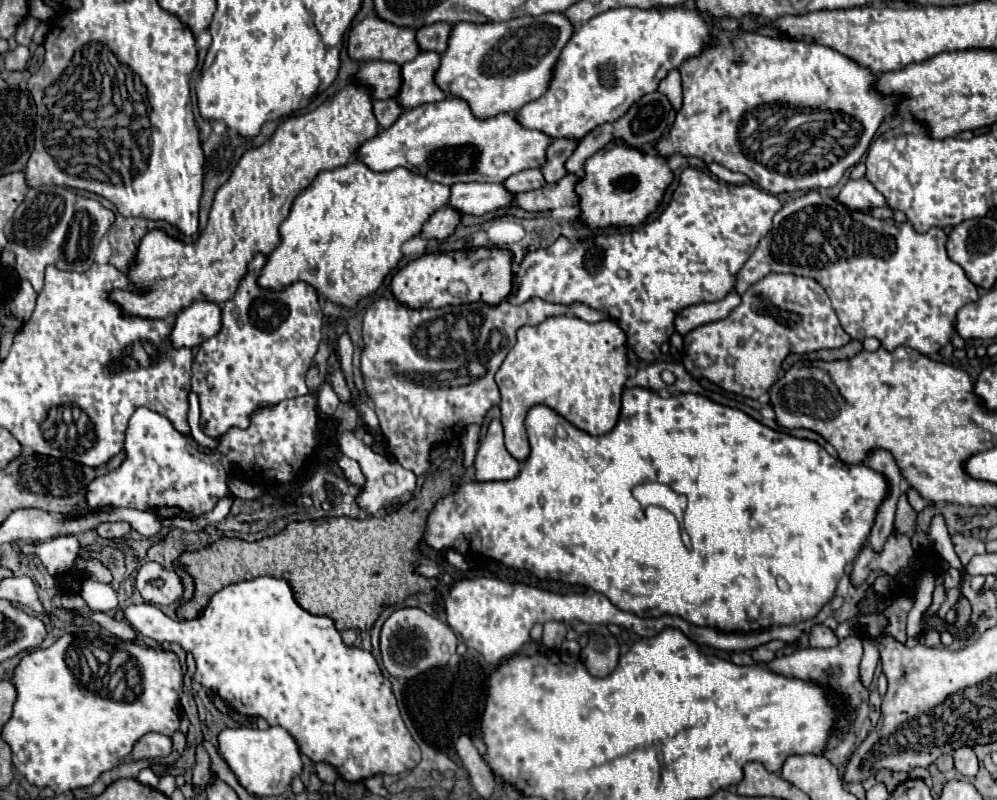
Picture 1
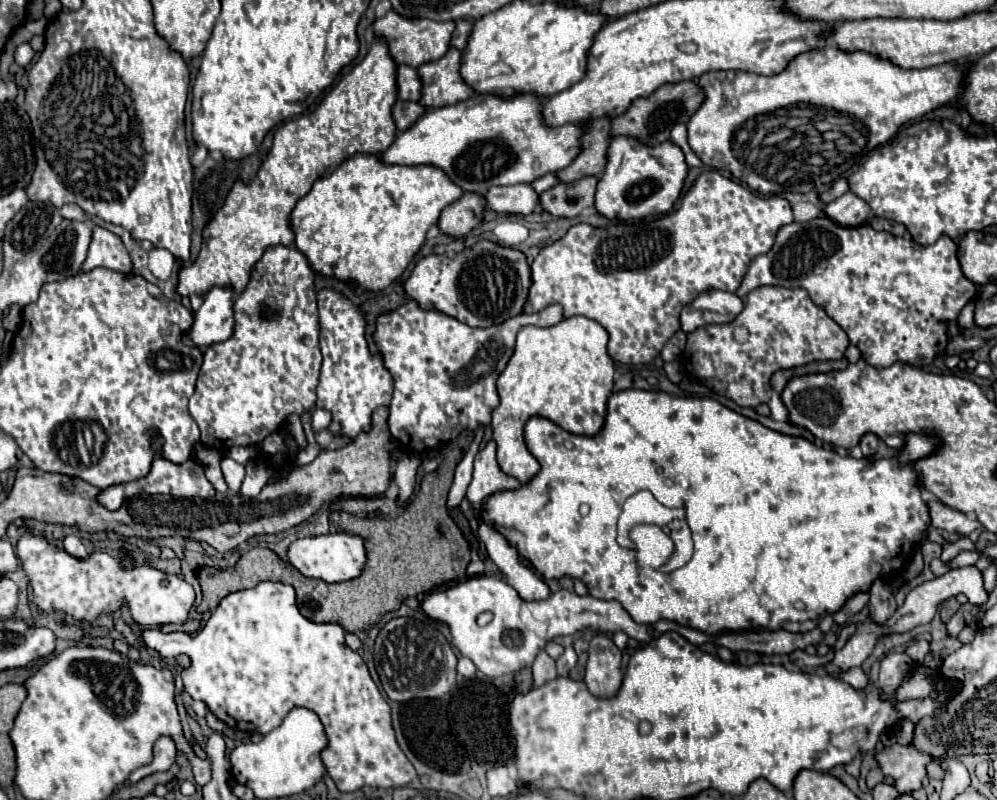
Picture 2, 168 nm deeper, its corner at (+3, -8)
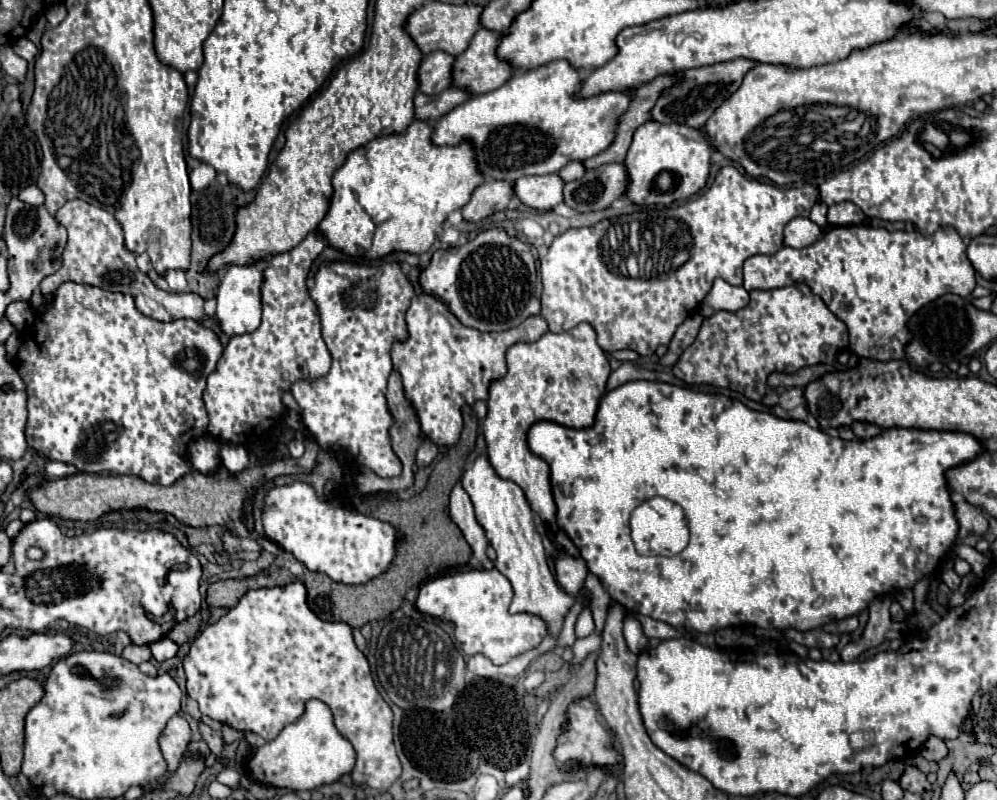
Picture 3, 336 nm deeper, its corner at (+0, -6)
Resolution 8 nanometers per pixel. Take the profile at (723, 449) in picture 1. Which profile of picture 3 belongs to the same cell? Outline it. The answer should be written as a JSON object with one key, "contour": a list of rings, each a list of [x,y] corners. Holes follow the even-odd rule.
{"contour":[[[627,382],[611,392],[607,392],[597,410],[595,426],[575,430],[561,426],[557,422],[539,420],[529,428],[527,444],[533,454],[543,458],[549,464],[551,470],[551,492],[557,506],[555,514],[555,530],[547,530],[547,534],[553,538],[557,530],[565,532],[575,548],[579,550],[581,558],[585,560],[591,574],[595,574],[611,600],[619,602],[629,612],[639,612],[643,616],[651,616],[655,620],[663,620],[671,626],[683,626],[695,632],[715,632],[719,628],[727,626],[739,626],[739,624],[753,624],[759,628],[775,628],[775,630],[813,630],[823,626],[823,622],[841,620],[853,614],[859,614],[869,606],[869,602],[875,596],[889,594],[893,590],[901,588],[913,588],[913,584],[933,574],[935,568],[943,562],[943,556],[947,556],[947,550],[951,548],[951,542],[957,538],[957,518],[953,514],[953,504],[949,500],[949,488],[945,484],[945,470],[951,466],[963,464],[973,460],[981,452],[981,444],[975,436],[963,434],[963,432],[935,432],[935,430],[907,430],[907,428],[889,428],[881,432],[879,436],[863,442],[845,442],[841,438],[831,438],[825,432],[811,428],[805,422],[793,422],[793,420],[781,420],[767,412],[755,412],[743,406],[739,400],[733,400],[723,394],[703,394],[685,390],[673,384],[665,382]],[[651,496],[663,496],[679,506],[689,516],[689,530],[691,540],[689,546],[671,558],[663,556],[639,556],[635,554],[633,542],[629,538],[629,512],[639,506],[643,500]],[[817,598],[823,598],[823,604],[819,608],[813,608],[813,602]]]}

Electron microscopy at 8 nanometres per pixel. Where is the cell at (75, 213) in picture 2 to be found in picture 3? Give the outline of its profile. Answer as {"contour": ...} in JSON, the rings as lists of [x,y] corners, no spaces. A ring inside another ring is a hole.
{"contour":[[[69,200],[65,206],[61,206],[55,212],[55,218],[59,224],[63,224],[69,232],[69,242],[63,252],[63,268],[55,274],[47,276],[41,282],[43,296],[51,296],[55,288],[67,280],[79,282],[79,284],[91,284],[99,286],[103,290],[111,292],[125,292],[135,296],[137,308],[155,318],[155,320],[175,320],[175,318],[191,318],[201,320],[205,318],[203,312],[203,298],[197,294],[171,294],[157,288],[147,274],[143,274],[135,264],[135,254],[131,250],[125,250],[125,238],[123,228],[119,222],[105,210],[91,206],[83,200]]]}

